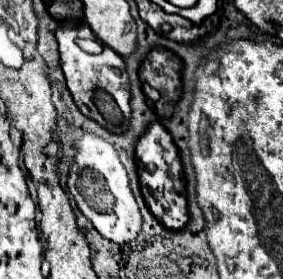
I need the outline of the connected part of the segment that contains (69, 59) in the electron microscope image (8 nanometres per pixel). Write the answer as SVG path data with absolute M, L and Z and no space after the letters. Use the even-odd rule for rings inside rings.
M62 23L56 31L56 39L58 39L58 51L60 51L60 65L62 65L62 71L64 71L64 77L66 77L66 85L78 105L78 109L94 119L96 123L100 123L104 129L112 131L112 133L124 133L128 121L130 121L130 95L128 95L128 77L126 77L126 67L124 67L124 59L114 51L110 49L108 45L104 45L104 51L100 55L88 55L84 53L80 47L78 47L78 39L94 39L94 31L86 25L86 23ZM94 89L104 89L106 93L110 93L122 115L124 115L124 123L120 125L114 125L114 123L108 123L96 109L96 105L92 105L92 93Z

